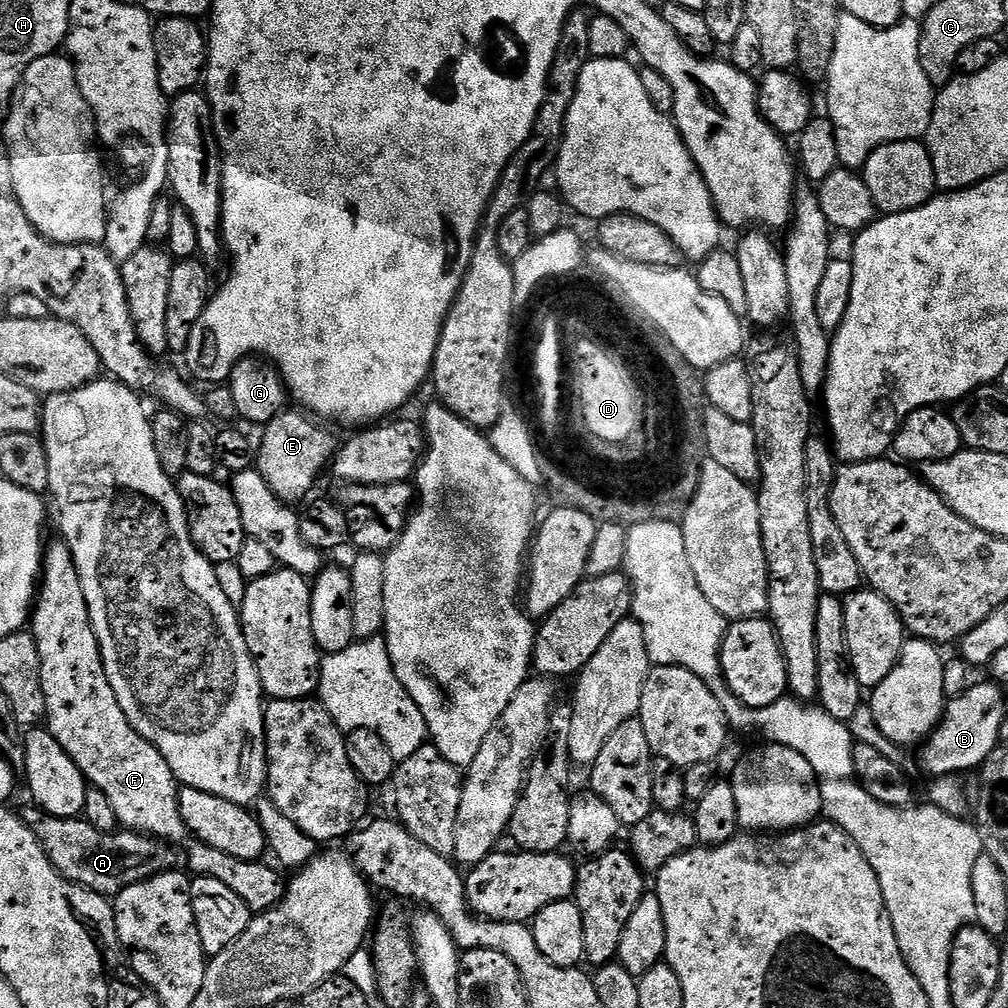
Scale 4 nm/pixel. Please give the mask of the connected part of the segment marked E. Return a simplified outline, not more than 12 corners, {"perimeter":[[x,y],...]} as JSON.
{"perimeter":[[307,411],[263,425],[255,466],[285,504],[307,501],[338,439]]}

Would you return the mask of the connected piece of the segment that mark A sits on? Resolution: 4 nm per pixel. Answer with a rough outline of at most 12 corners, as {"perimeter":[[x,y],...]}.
{"perimeter":[[35,806],[22,819],[64,879],[115,897],[177,849]]}

